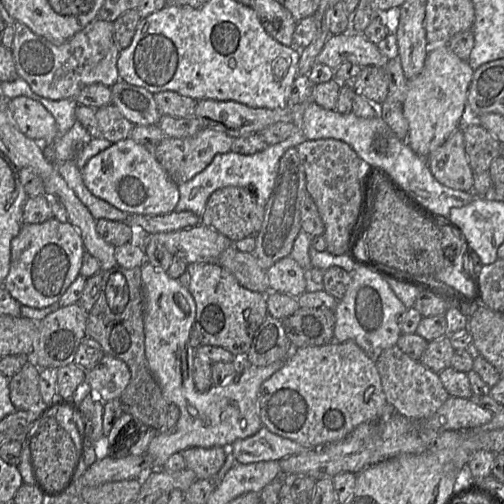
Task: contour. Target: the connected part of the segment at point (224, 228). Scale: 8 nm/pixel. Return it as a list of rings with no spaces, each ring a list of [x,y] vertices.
[[[225,187],[214,191],[201,216],[201,223],[215,229],[235,242],[248,236],[256,236],[264,219],[264,208],[256,199],[250,188]]]

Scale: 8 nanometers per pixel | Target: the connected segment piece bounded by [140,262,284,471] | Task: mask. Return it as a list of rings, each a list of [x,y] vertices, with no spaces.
[[[145,262],[140,266],[144,288],[144,333],[145,355],[149,368],[158,382],[164,398],[169,404],[175,404],[180,411],[177,423],[170,429],[158,431],[151,440],[145,456],[149,460],[149,471],[162,470],[163,465],[174,453],[181,453],[188,448],[229,448],[236,440],[251,437],[262,428],[259,416],[257,396],[262,383],[278,371],[284,360],[277,360],[267,366],[254,366],[239,360],[236,376],[221,385],[213,385],[206,391],[199,391],[194,384],[195,349],[190,344],[190,331],[196,319],[196,303],[188,291],[177,279],[173,279],[165,270],[157,269]]]

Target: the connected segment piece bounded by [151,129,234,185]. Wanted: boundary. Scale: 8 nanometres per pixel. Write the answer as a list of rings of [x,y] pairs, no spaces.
[[[202,129],[197,134],[186,138],[168,138],[153,147],[152,153],[169,177],[178,185],[188,182],[206,169],[214,157],[231,151],[234,138],[214,129]]]

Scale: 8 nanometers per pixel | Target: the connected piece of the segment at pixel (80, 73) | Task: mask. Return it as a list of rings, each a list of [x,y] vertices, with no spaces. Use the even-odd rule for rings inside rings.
[[[96,19],[61,45],[52,44],[19,22],[15,22],[13,27],[14,38],[11,51],[16,72],[35,94],[50,100],[73,99],[87,86],[101,84],[111,88],[120,81],[117,61],[121,49],[115,41],[113,22]]]

